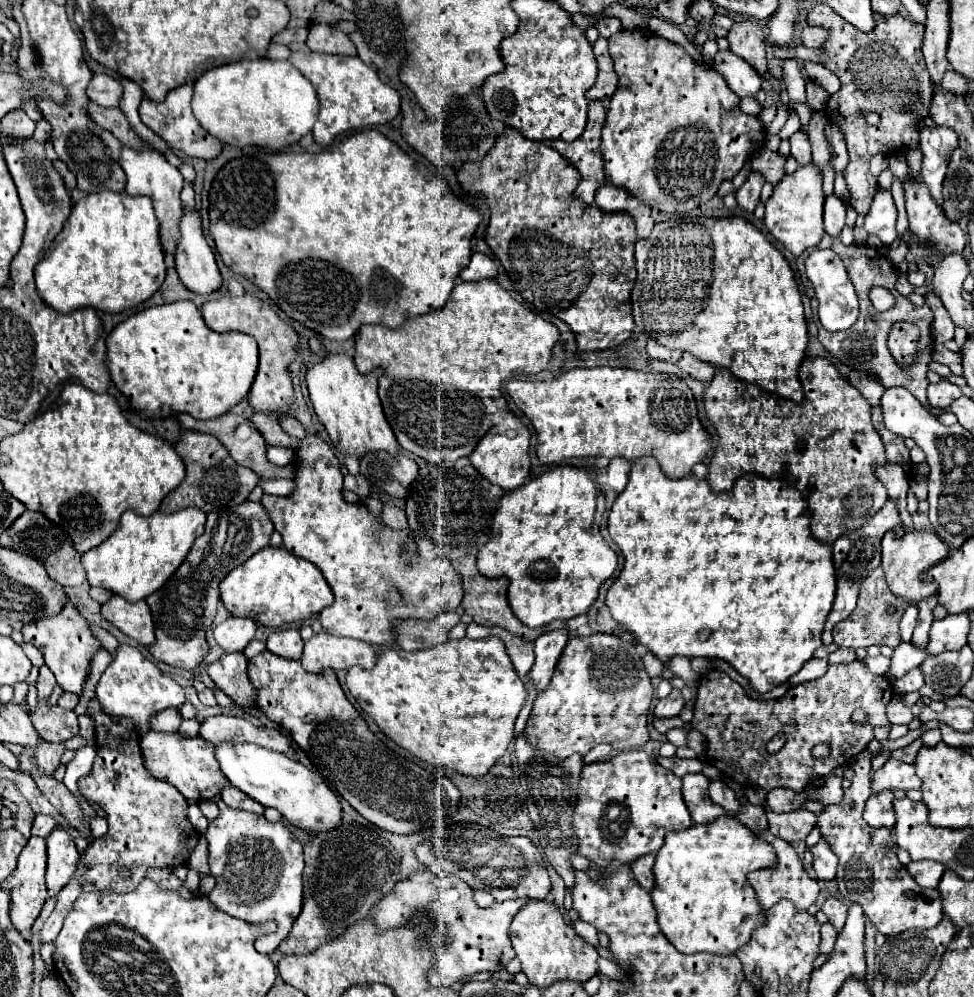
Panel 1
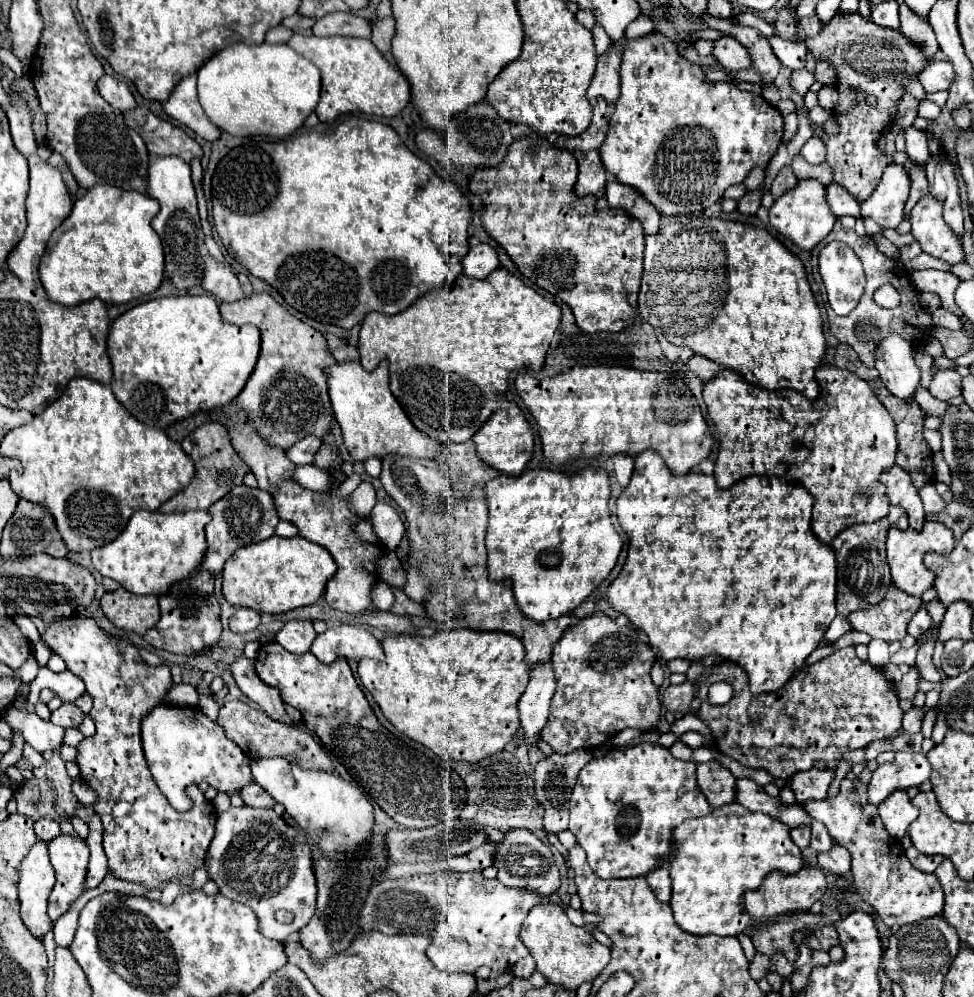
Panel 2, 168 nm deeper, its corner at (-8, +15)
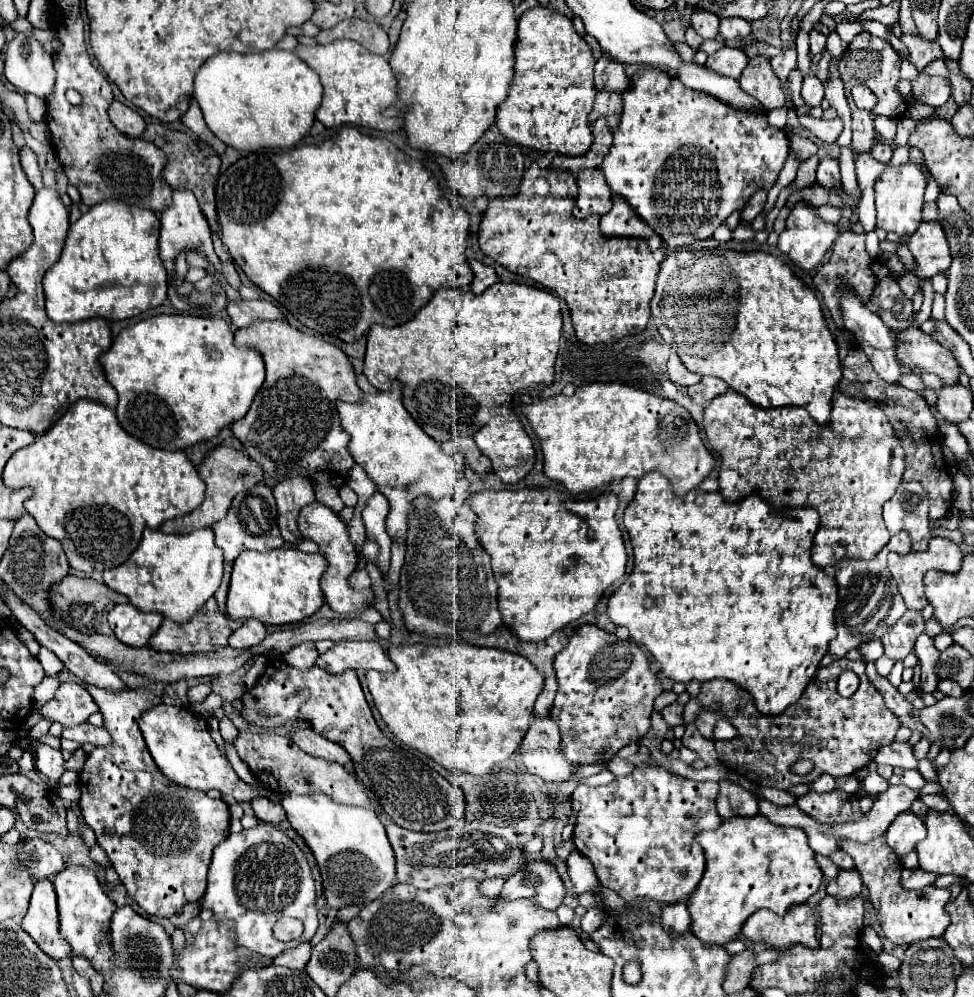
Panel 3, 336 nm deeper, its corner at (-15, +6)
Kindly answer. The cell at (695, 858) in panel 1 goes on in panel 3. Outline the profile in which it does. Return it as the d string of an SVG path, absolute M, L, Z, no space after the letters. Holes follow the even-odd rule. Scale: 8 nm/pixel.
M732 817L714 831L700 831L696 841L706 853L706 871L698 889L688 899L688 911L692 915L692 933L708 945L726 945L740 935L744 921L758 909L770 909L784 915L790 907L806 903L822 883L822 869L816 861L816 853L808 845L808 837L800 827L778 827L766 817Z

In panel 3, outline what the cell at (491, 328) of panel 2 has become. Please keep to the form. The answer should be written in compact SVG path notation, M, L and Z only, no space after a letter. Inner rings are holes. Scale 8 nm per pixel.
M496 283L490 285L482 295L472 295L470 289L452 289L452 287L442 287L434 293L434 297L428 301L428 305L424 305L424 309L420 309L420 313L416 313L416 317L400 327L382 327L382 325L372 325L372 329L368 331L368 349L366 349L366 359L364 359L364 375L366 379L382 390L383 381L392 381L398 379L402 383L402 393L404 393L404 407L408 409L408 413L414 417L414 421L438 443L454 439L454 437L470 437L478 445L478 449L492 461L492 471L504 481L504 483L518 483L520 479L524 479L532 465L534 465L534 447L530 437L526 435L522 423L518 421L512 409L512 395L524 389L542 389L542 387L550 387L555 377L555 362L558 355L558 341L560 341L560 331L562 331L562 315L560 315L560 305L558 305L558 297L540 289L540 287L532 287L532 285L524 285L524 283Z

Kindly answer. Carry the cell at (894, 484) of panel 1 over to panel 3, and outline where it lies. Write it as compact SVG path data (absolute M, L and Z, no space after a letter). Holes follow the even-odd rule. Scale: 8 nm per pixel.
M902 483L896 491L896 495L884 503L884 521L890 535L896 535L900 531L906 531L912 541L912 551L924 551L928 549L928 541L932 537L930 525L928 525L928 493L922 489L920 483Z

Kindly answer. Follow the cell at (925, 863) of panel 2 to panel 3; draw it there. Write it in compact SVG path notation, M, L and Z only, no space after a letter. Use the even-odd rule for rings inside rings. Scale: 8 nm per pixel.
M902 869L900 871L900 881L904 885L904 889L924 889L928 885L932 885L936 881L938 875L934 873L926 873L922 869L916 869L916 871L908 871L908 869Z

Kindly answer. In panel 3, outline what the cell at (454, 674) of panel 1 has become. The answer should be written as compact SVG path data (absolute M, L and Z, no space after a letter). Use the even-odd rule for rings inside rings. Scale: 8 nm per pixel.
M338 641L330 651L318 657L316 665L328 673L342 673L346 669L366 671L368 689L388 731L394 733L402 743L406 743L412 749L418 749L420 753L424 753L438 765L446 767L448 771L460 771L470 775L490 773L490 769L498 761L508 759L518 749L528 731L534 701L544 687L544 675L526 657L500 649L476 647L464 641L456 641L444 647L420 643L390 645L388 655L376 641Z

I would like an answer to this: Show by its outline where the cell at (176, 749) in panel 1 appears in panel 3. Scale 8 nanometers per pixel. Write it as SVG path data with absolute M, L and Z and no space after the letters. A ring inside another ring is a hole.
M156 705L140 715L140 731L146 739L146 745L150 749L150 755L154 757L160 771L174 783L182 787L192 787L200 791L218 789L224 795L232 795L238 803L252 801L254 797L262 795L268 797L268 789L254 789L248 783L244 783L228 759L220 753L216 743L212 741L208 733L208 725L204 719L196 717L184 707L170 707L170 705Z

